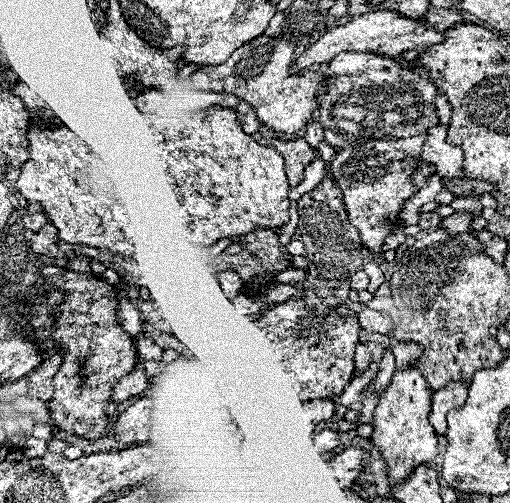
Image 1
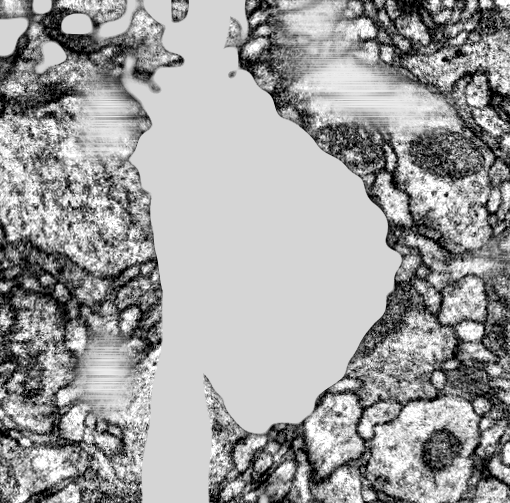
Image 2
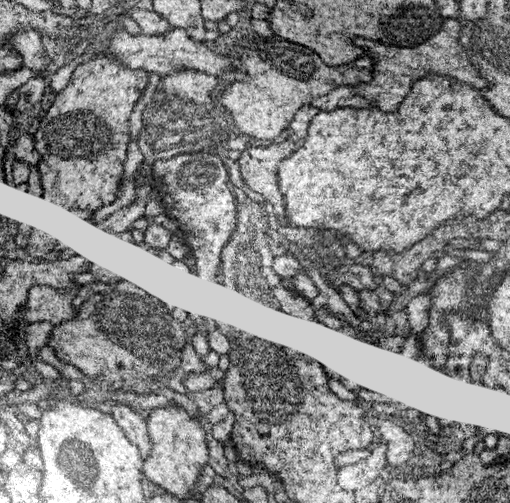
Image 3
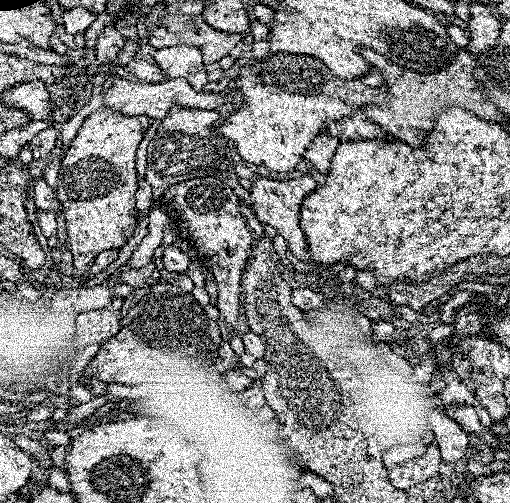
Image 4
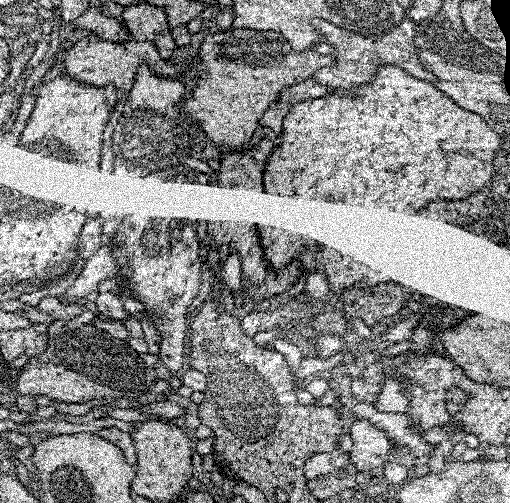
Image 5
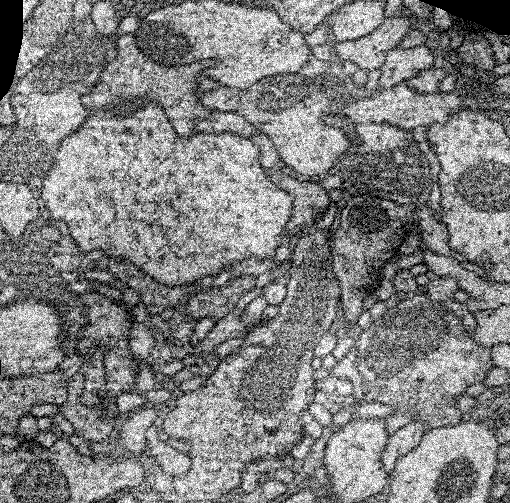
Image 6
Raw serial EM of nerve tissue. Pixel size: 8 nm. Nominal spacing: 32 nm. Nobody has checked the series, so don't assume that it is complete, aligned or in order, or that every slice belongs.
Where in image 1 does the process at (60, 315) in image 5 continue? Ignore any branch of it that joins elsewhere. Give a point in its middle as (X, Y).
(456, 224)

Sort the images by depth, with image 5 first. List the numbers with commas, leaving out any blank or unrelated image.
5, 4, 3, 6, 2, 1

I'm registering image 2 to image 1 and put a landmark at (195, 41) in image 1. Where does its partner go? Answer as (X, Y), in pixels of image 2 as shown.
(124, 44)

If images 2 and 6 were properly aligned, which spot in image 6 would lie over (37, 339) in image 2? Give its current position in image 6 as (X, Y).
(102, 338)

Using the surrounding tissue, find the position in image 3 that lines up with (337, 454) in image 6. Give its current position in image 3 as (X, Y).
(195, 451)

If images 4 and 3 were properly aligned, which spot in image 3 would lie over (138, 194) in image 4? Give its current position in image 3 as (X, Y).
(126, 162)

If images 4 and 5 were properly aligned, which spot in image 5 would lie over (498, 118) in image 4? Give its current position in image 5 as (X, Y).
(435, 79)

